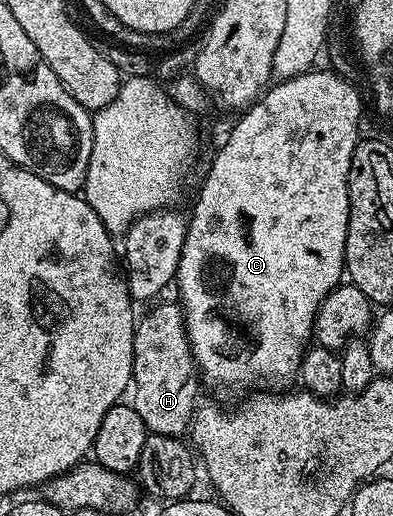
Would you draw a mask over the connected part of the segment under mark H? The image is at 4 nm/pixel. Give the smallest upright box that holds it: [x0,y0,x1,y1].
[132,303,200,438]

